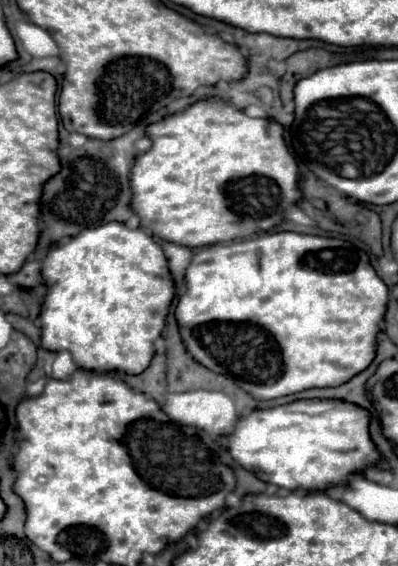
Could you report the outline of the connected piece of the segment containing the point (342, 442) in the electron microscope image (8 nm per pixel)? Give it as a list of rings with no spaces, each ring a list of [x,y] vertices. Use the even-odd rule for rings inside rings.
[[[308,399],[274,409],[256,409],[238,419],[234,431],[228,435],[228,451],[240,467],[254,473],[258,479],[290,491],[300,487],[304,491],[322,489],[322,485],[330,485],[330,481],[342,481],[342,477],[350,477],[380,459],[374,443],[368,437],[368,413],[338,399]]]

